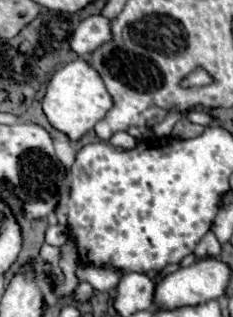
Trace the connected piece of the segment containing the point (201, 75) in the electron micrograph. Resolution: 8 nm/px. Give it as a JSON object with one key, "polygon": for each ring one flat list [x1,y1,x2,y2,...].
{"polygon":[[202,69,190,73,190,75,182,81,184,87,192,87,192,85,208,85,208,83,212,83,212,79,210,79,210,75,208,75,206,71,202,71]]}

